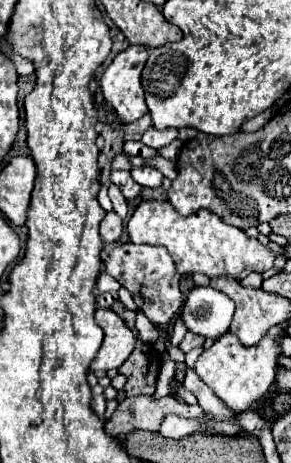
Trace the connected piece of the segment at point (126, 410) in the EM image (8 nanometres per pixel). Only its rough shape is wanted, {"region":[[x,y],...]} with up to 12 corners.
{"region":[[173,395],[127,397],[105,431],[119,439],[135,429],[157,431],[169,413],[187,417]]}

